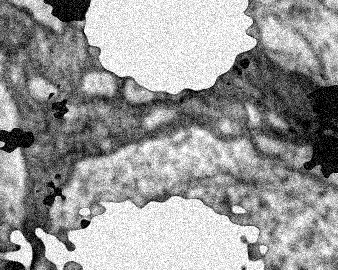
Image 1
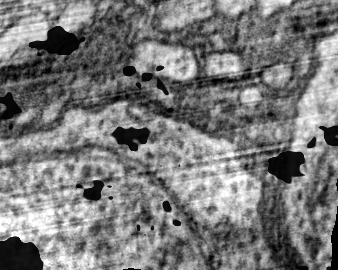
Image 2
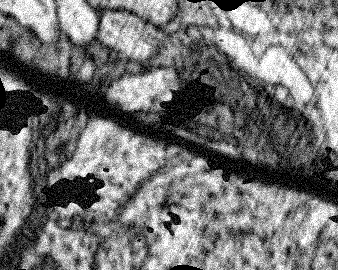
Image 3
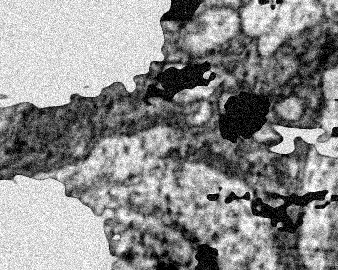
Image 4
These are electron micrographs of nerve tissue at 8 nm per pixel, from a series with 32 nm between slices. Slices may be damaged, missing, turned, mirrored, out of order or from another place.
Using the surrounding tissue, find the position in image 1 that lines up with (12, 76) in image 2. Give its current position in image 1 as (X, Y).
(293, 82)

